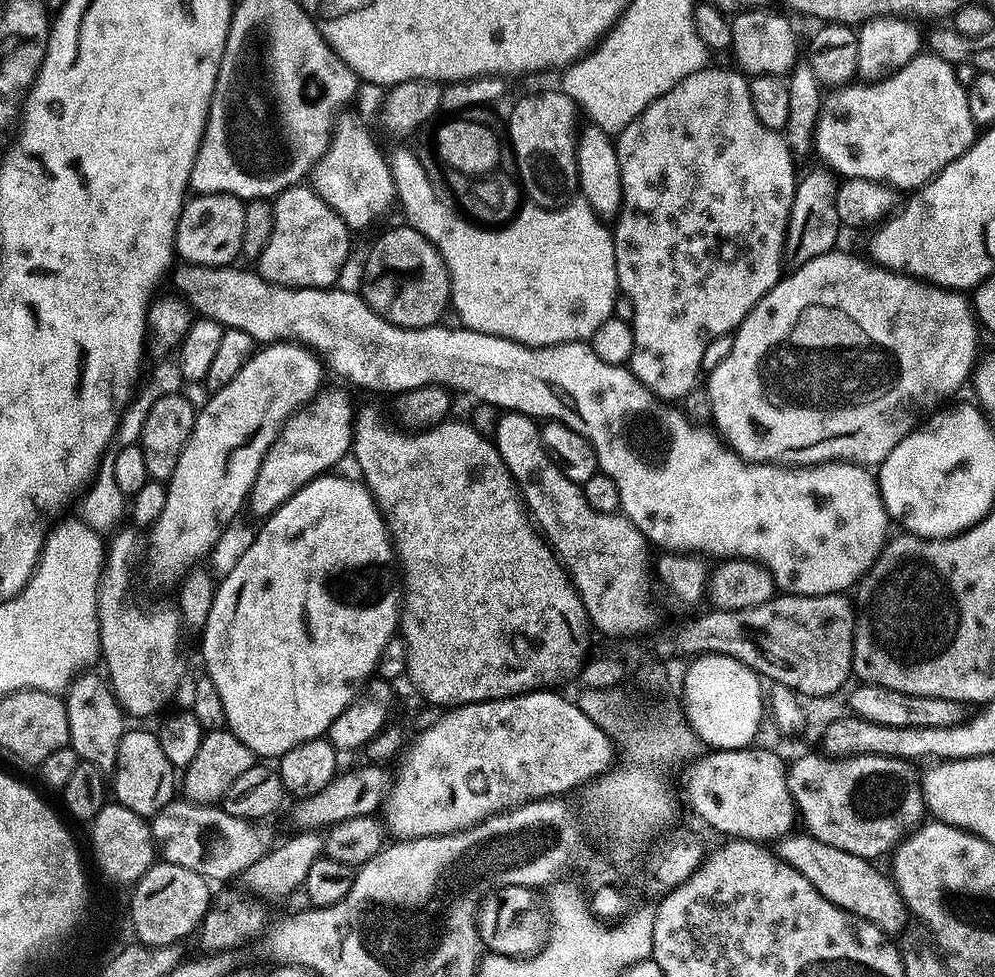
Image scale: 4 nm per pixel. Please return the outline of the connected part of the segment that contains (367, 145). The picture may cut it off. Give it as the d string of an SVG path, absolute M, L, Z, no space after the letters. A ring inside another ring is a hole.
M341 115L336 122L328 149L316 161L310 173L310 184L317 194L335 210L344 220L349 229L364 228L378 219L392 204L395 203L397 190L393 186L392 172L389 170L387 157L382 154L369 132L352 116Z

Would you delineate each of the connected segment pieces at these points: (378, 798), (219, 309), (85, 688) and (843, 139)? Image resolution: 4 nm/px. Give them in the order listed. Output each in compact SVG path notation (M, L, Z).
M365 763L364 768L353 766L332 777L313 796L305 796L295 801L292 808L292 820L300 830L324 830L329 826L349 820L355 816L370 816L383 809L384 801L392 788L393 773L379 764Z
M181 263L173 276L172 282L185 303L203 319L214 320L221 324L221 327L242 330L252 336L256 342L299 342L305 348L311 348L321 361L329 369L333 368L344 380L352 384L358 384L364 388L374 388L380 392L405 392L411 393L415 388L425 388L428 385L439 385L449 390L461 388L488 404L497 404L500 408L506 408L509 413L529 418L547 418L548 420L560 420L566 426L575 428L583 434L592 444L596 451L596 463L599 471L605 472L610 478L614 478L614 486L618 486L618 498L620 499L620 512L628 517L629 522L644 535L649 545L657 544L660 550L671 550L676 554L703 554L705 557L716 556L715 558L739 558L741 560L755 560L757 564L764 565L772 575L772 581L776 583L781 593L793 596L825 596L831 592L843 593L844 588L851 589L863 577L864 573L871 568L878 554L884 549L889 539L888 524L890 517L886 505L880 497L880 486L875 475L872 476L867 467L862 464L845 464L833 462L831 464L813 464L811 466L779 466L772 464L753 464L744 461L737 456L730 448L726 447L715 431L703 432L695 428L682 413L679 407L668 402L661 402L645 384L640 383L636 376L627 367L618 364L607 364L594 354L594 350L584 342L574 344L554 344L551 348L525 348L515 344L513 340L503 340L501 336L491 336L481 332L471 332L463 326L456 326L456 329L444 328L443 323L432 324L428 328L400 328L380 316L373 308L368 307L363 296L355 291L343 292L340 286L331 288L281 288L279 284L272 284L264 280L259 271L247 272L244 268L236 268L237 265L224 265L222 267L202 267L197 264Z
M79 673L66 689L65 704L70 726L69 747L75 750L83 763L92 764L104 772L115 769L117 750L126 725L123 711L115 701L111 687L104 682L96 684L96 678L92 674Z
M921 54L914 57L905 68L897 68L887 78L875 82L857 82L849 83L847 86L837 87L835 90L823 97L823 104L820 108L820 114L816 118L816 130L814 133L814 152L820 155L825 169L831 170L837 177L847 179L873 180L882 185L891 185L893 189L908 188L915 190L924 187L933 176L937 176L950 162L954 162L969 146L978 135L978 125L974 119L974 114L968 105L970 96L966 89L960 85L956 77L956 70L948 61L943 60L941 56L935 54Z

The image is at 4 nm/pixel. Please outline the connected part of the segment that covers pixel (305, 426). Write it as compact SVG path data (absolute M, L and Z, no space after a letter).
M327 390L321 391L316 399L309 400L280 427L280 435L268 447L260 463L258 474L248 492L247 511L259 518L267 518L278 511L299 488L315 476L332 470L345 455L349 455L352 442L354 410L340 396Z

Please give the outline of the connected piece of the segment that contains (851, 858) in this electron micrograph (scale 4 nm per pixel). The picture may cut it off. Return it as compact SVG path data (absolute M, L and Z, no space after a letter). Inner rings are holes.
M779 839L775 841L774 851L780 859L794 866L794 870L798 870L798 874L818 890L818 894L834 902L834 906L868 920L882 931L895 934L909 920L910 913L895 884L872 865L875 863L871 859L838 850L838 846L830 846L821 840L817 844L783 844Z

